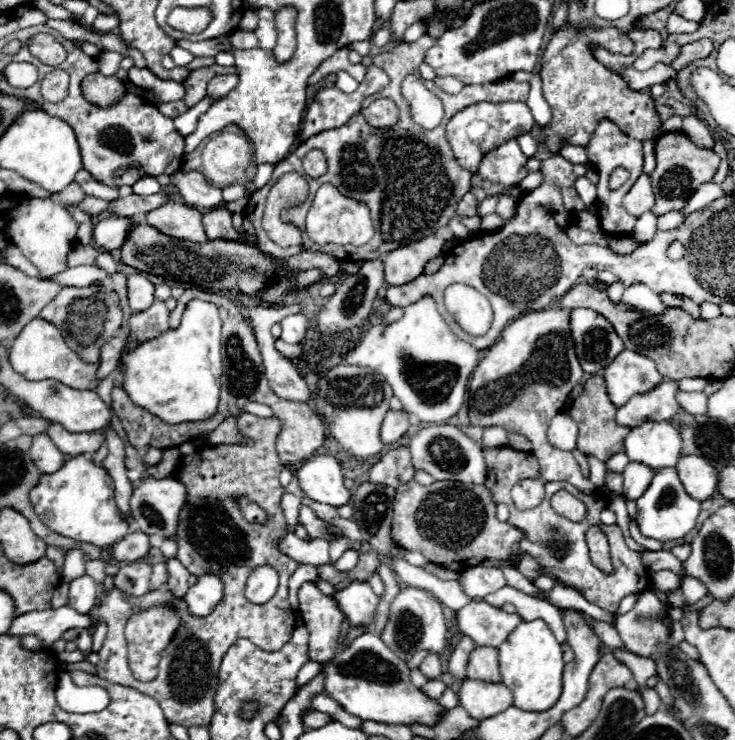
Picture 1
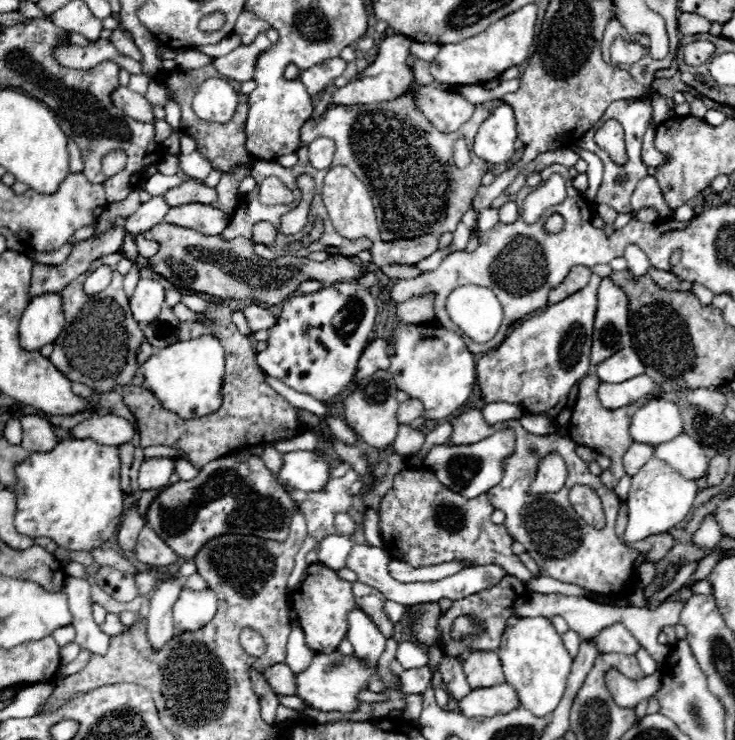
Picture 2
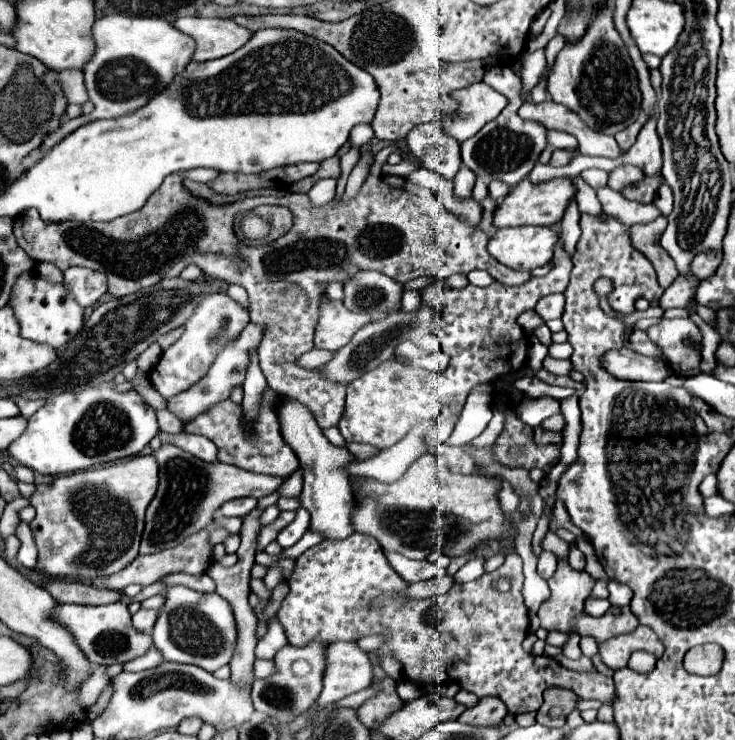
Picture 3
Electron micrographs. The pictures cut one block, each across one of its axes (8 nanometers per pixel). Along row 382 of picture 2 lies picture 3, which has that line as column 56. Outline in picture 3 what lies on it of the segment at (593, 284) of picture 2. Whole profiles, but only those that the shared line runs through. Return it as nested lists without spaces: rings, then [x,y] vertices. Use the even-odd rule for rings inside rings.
[[[140,454],[112,462],[110,466],[90,468],[68,476],[58,476],[50,484],[38,484],[30,496],[30,504],[36,508],[36,518],[30,522],[36,548],[38,570],[54,578],[80,576],[90,580],[94,576],[110,576],[128,566],[138,556],[138,546],[144,530],[144,512],[158,488],[158,464],[152,454]]]

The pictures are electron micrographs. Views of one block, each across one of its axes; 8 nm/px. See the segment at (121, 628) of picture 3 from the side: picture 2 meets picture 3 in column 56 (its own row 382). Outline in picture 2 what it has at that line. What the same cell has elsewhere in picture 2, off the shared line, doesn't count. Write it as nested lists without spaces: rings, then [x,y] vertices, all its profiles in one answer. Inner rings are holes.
[[[632,348],[618,350],[614,356],[596,366],[596,376],[608,384],[620,384],[634,376],[644,374],[644,364]]]

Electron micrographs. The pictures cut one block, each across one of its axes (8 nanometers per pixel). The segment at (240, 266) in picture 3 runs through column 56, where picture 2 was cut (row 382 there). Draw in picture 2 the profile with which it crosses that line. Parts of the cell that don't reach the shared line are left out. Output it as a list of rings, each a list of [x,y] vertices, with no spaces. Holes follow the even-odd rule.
[[[210,302],[208,310],[204,312],[212,322],[200,324],[200,322],[180,322],[178,328],[178,340],[186,338],[198,338],[202,334],[214,334],[222,340],[224,352],[226,352],[226,374],[222,384],[222,408],[214,414],[184,420],[176,414],[162,408],[162,404],[142,386],[124,386],[122,388],[122,402],[134,412],[136,428],[140,434],[140,446],[172,446],[186,454],[186,460],[190,460],[198,470],[212,462],[214,458],[222,458],[224,454],[232,450],[240,450],[246,446],[258,446],[264,442],[280,442],[296,438],[304,432],[300,420],[298,420],[298,408],[292,406],[288,400],[284,400],[280,394],[274,392],[266,384],[266,372],[256,362],[256,352],[252,346],[252,340],[242,336],[232,322],[232,308],[226,304]]]

